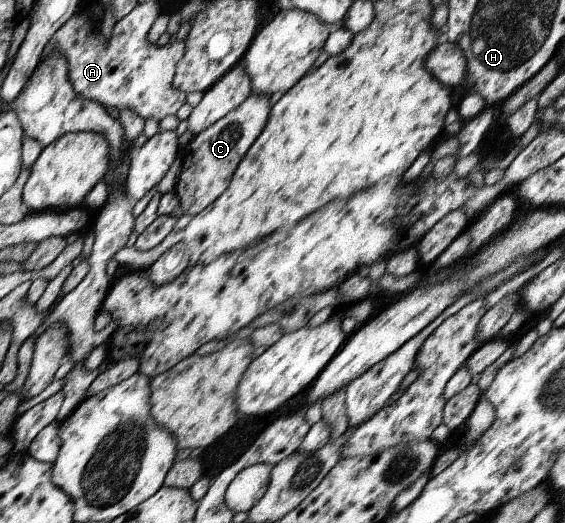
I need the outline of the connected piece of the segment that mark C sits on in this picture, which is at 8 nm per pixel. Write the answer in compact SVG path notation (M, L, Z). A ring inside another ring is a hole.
M251 93L236 109L230 110L208 129L193 136L184 152L179 181L173 189L179 197L185 215L199 214L223 194L231 182L231 174L263 132L271 109L271 100L267 95Z

